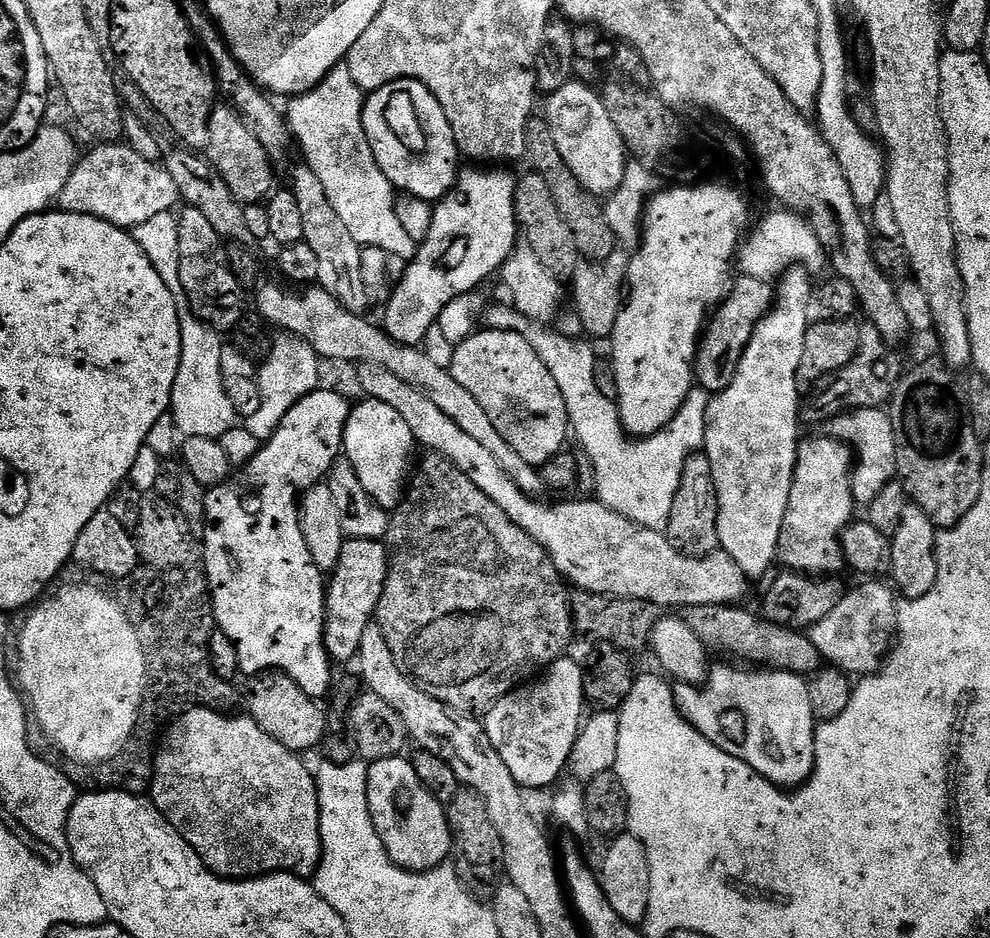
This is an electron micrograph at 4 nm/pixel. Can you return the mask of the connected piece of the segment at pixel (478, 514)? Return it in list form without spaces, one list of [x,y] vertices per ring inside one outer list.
[[[428,454],[425,457],[420,469],[418,464],[407,485],[404,500],[390,516],[386,535],[386,547],[390,559],[384,577],[384,587],[380,589],[380,601],[376,603],[374,624],[384,636],[386,646],[390,648],[397,666],[412,677],[421,689],[457,713],[484,714],[513,688],[535,677],[539,673],[536,672],[539,668],[547,669],[556,659],[569,651],[568,643],[572,640],[572,628],[574,632],[574,612],[572,620],[572,612],[568,609],[568,596],[564,593],[565,581],[555,568],[554,562],[548,557],[546,549],[530,536],[527,529],[513,517],[507,516],[485,492],[478,490],[478,486],[470,482],[465,472],[458,470],[447,458],[435,454]]]

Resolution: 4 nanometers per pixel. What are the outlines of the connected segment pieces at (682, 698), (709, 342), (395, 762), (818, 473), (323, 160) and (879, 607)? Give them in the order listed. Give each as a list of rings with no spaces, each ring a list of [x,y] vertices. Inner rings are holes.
[[[732,662],[724,663],[728,664],[718,665],[709,676],[707,673],[702,686],[677,683],[674,688],[677,710],[680,713],[683,713],[685,720],[695,728],[698,734],[702,734],[702,738],[706,738],[711,744],[718,746],[726,754],[738,758],[742,763],[749,764],[758,775],[764,777],[764,779],[770,781],[770,783],[779,784],[780,787],[785,790],[795,789],[811,776],[812,769],[816,767],[816,729],[818,727],[818,721],[814,714],[814,710],[811,708],[809,681],[798,672],[778,672],[774,668],[737,666]]]
[[[752,274],[733,281],[726,299],[721,301],[713,313],[710,327],[703,331],[697,348],[693,375],[695,383],[705,392],[715,394],[730,386],[757,322],[771,311],[773,302],[774,290],[767,281],[759,280]]]
[[[399,755],[371,761],[368,778],[370,818],[388,857],[408,872],[425,873],[445,863],[454,852],[448,814],[420,780],[411,759]]]
[[[825,434],[820,436],[817,440],[805,439],[803,443],[797,447],[796,450],[796,469],[794,470],[794,478],[792,479],[792,485],[790,486],[790,498],[788,499],[788,509],[786,510],[786,518],[782,522],[782,534],[780,535],[780,541],[776,547],[776,554],[779,563],[784,563],[785,569],[791,570],[796,573],[805,574],[840,574],[843,569],[846,568],[846,561],[844,558],[844,546],[842,543],[842,533],[849,524],[853,523],[854,516],[852,511],[858,508],[856,497],[853,496],[852,483],[853,483],[853,469],[854,469],[854,452],[847,444],[841,440],[833,438],[831,435]]]
[[[346,66],[334,69],[327,78],[321,82],[317,88],[304,92],[295,97],[292,104],[286,108],[288,126],[295,143],[300,143],[300,148],[304,151],[306,166],[322,182],[322,190],[326,190],[326,198],[334,210],[338,210],[338,218],[342,218],[342,223],[346,230],[350,230],[350,238],[358,242],[365,248],[377,247],[379,250],[388,252],[389,257],[396,256],[403,262],[410,262],[416,256],[418,241],[398,222],[396,213],[396,201],[398,192],[395,192],[394,182],[385,172],[380,169],[376,156],[372,153],[370,137],[364,132],[364,101],[366,94],[350,78],[350,70]]]
[[[876,578],[869,580],[872,580],[869,584],[860,584],[853,592],[845,591],[834,610],[806,632],[824,660],[848,674],[880,671],[898,628],[898,603],[892,597],[893,589],[879,584]]]

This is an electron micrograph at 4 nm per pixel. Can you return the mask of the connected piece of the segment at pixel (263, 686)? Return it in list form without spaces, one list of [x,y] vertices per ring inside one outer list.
[[[272,670],[267,674],[251,677],[247,683],[247,715],[260,723],[262,730],[270,734],[270,738],[297,754],[305,754],[304,752],[323,742],[324,735],[328,732],[328,720],[324,717],[323,710],[315,704],[317,701],[309,693],[302,691],[295,680],[291,680],[279,670]]]

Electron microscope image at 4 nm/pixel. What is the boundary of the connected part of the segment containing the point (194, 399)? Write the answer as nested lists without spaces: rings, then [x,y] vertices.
[[[172,212],[157,214],[150,218],[150,222],[142,222],[142,226],[131,229],[132,237],[138,242],[138,246],[150,258],[154,270],[166,282],[166,290],[176,303],[177,312],[180,315],[180,333],[182,334],[183,350],[180,355],[178,378],[175,379],[172,391],[171,411],[176,412],[176,424],[184,431],[185,437],[207,436],[219,438],[230,429],[237,427],[238,417],[233,408],[233,403],[225,396],[225,390],[221,382],[221,350],[223,341],[207,323],[199,320],[189,311],[188,298],[182,278],[180,277],[180,252],[179,252],[179,222]]]

